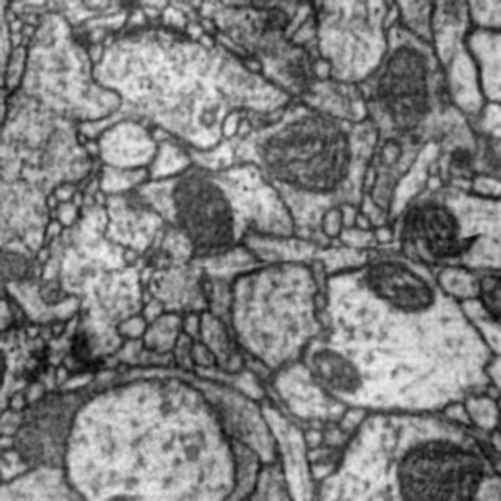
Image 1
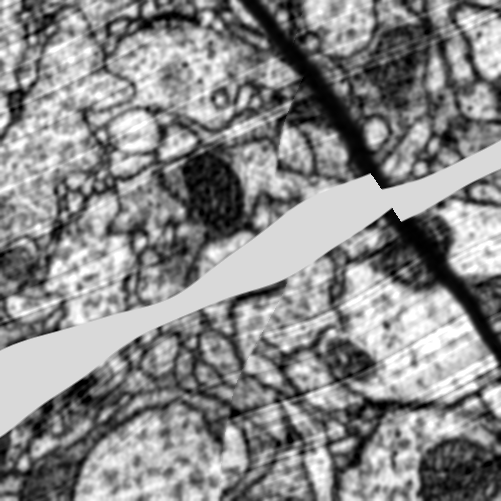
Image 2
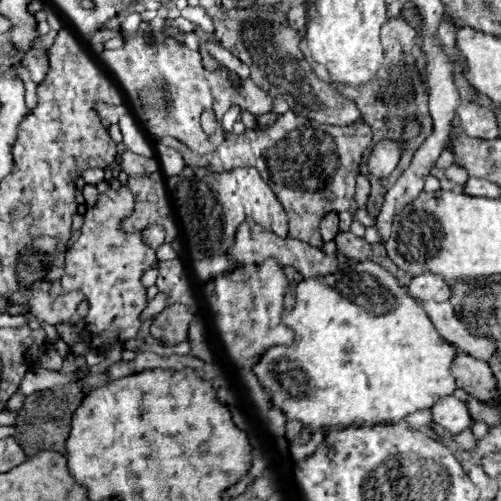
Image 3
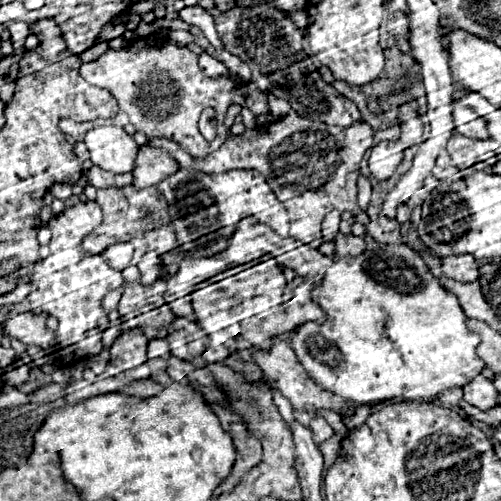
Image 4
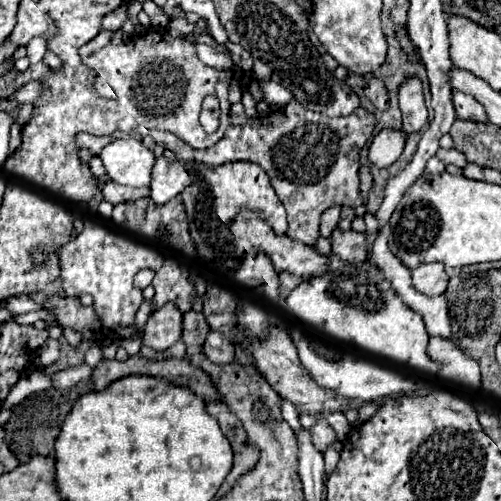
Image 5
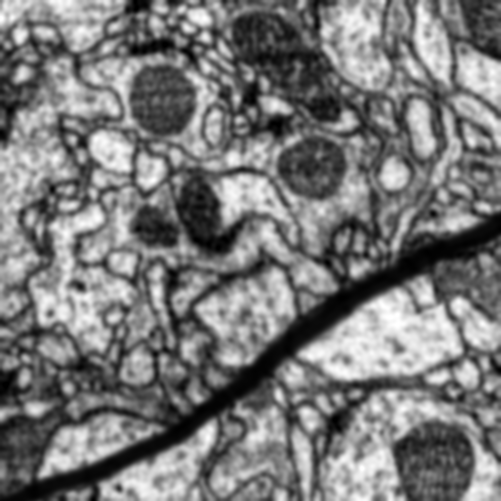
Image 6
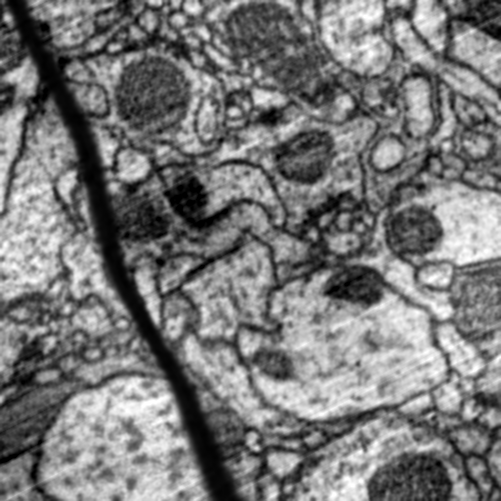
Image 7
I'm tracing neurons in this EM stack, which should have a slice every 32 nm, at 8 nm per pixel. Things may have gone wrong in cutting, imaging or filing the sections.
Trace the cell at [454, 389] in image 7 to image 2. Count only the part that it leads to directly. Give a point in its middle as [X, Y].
[500, 398]

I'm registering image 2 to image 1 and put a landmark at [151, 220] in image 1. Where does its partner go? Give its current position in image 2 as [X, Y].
[163, 206]

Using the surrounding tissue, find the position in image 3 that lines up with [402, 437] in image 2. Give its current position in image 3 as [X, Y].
[341, 458]

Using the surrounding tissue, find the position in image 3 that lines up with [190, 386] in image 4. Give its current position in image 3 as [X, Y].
[199, 383]

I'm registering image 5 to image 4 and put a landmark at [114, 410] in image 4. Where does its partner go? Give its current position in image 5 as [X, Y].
[146, 394]

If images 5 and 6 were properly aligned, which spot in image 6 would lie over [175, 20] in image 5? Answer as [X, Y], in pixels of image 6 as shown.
[178, 34]

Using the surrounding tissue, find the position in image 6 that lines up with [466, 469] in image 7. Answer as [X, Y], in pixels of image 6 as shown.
[488, 442]

